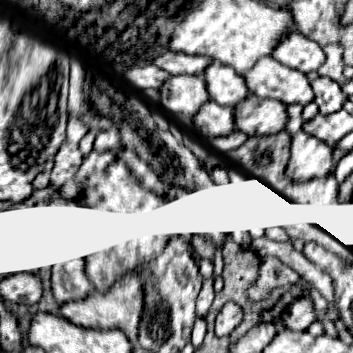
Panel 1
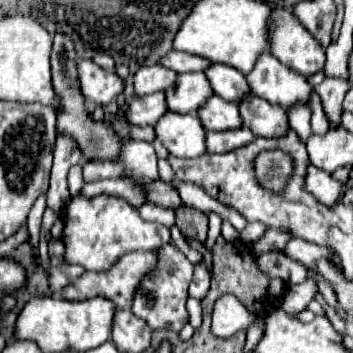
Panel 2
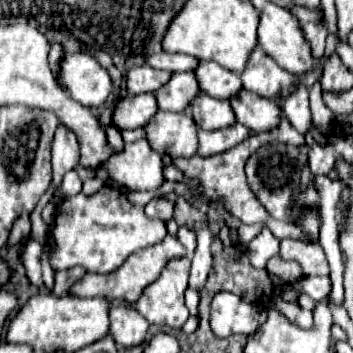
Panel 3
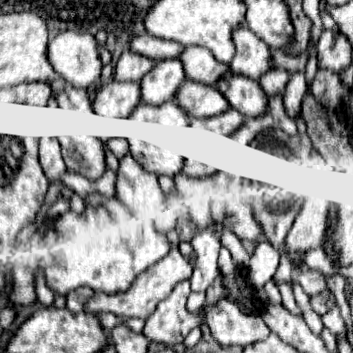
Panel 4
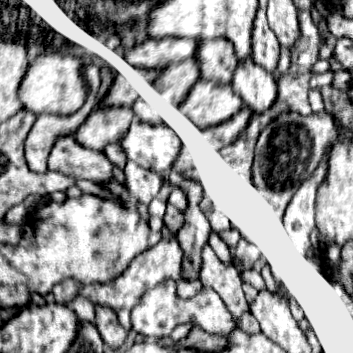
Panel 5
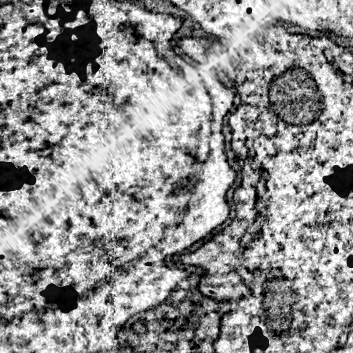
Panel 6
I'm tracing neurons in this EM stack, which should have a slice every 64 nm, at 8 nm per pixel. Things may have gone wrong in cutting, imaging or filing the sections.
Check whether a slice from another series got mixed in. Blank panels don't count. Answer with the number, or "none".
6

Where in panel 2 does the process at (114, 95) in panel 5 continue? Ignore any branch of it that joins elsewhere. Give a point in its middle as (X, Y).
(150, 79)

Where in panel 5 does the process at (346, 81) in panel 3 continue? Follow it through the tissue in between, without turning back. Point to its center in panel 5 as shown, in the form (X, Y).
(351, 54)

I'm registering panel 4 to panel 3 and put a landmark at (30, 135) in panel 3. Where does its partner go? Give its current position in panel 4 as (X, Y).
(16, 143)

